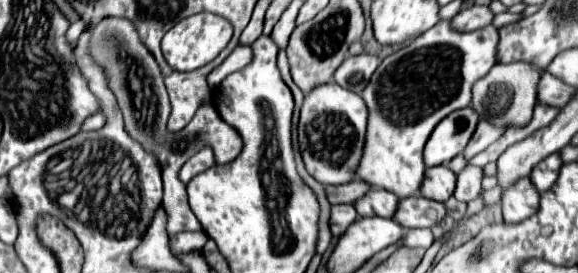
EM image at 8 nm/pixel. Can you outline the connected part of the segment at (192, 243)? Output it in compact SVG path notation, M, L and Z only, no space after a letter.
M181 232L171 240L171 250L173 252L193 252L193 250L201 250L205 242L207 238L203 232Z

